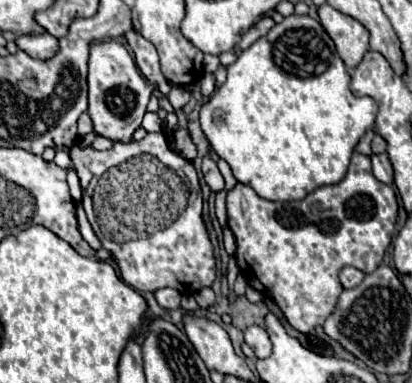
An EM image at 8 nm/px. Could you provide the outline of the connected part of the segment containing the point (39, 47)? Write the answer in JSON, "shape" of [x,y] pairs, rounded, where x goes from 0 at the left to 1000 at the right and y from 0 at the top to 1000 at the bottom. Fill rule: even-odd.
{"shape":[[[109,86],[109,91],[51,91],[41,97],[41,123],[56,128],[80,154],[114,159],[138,138],[138,97]]]}

